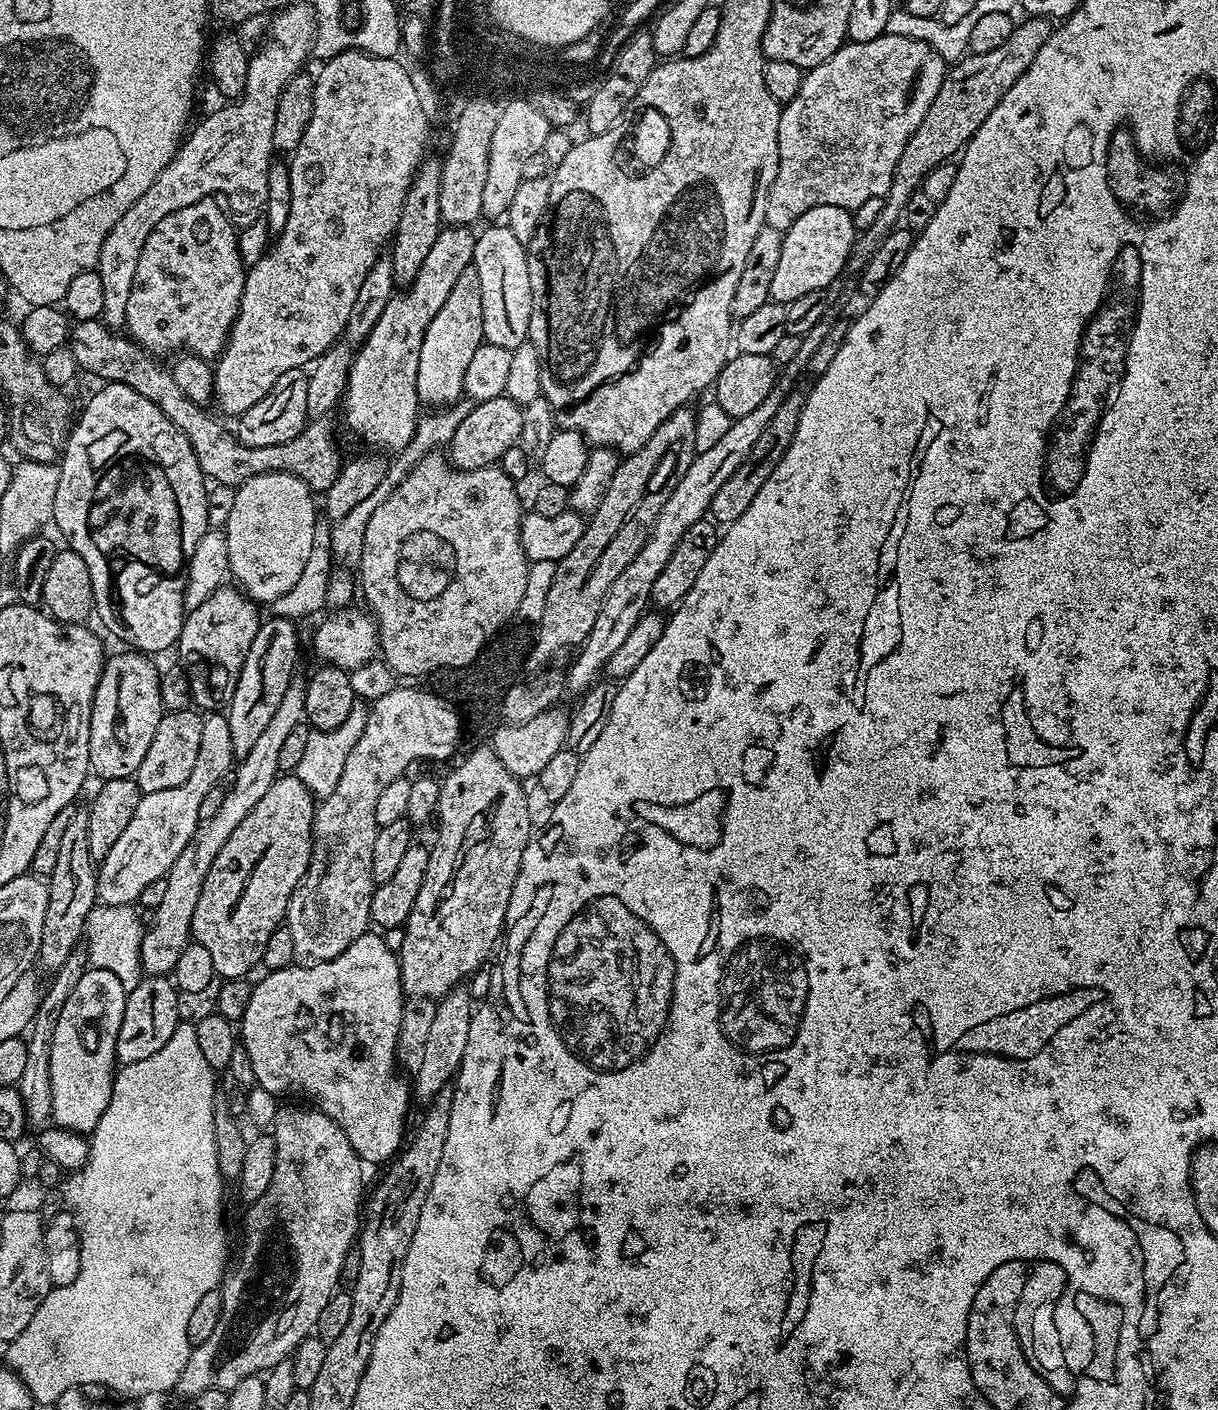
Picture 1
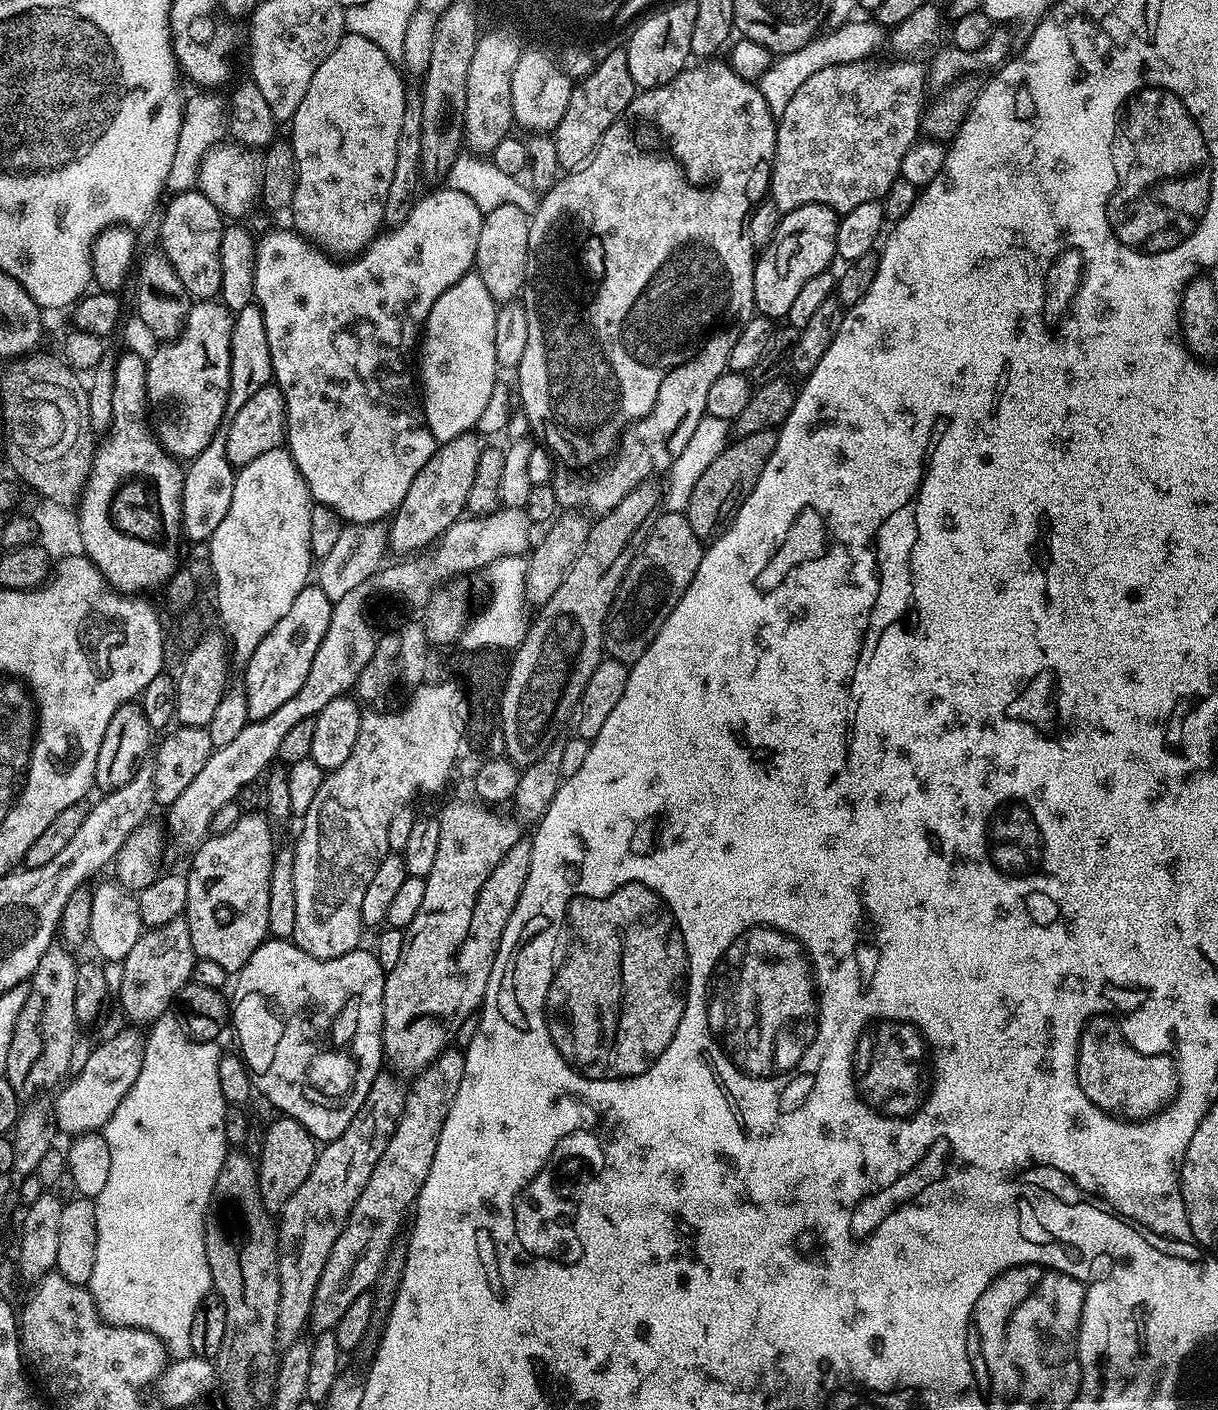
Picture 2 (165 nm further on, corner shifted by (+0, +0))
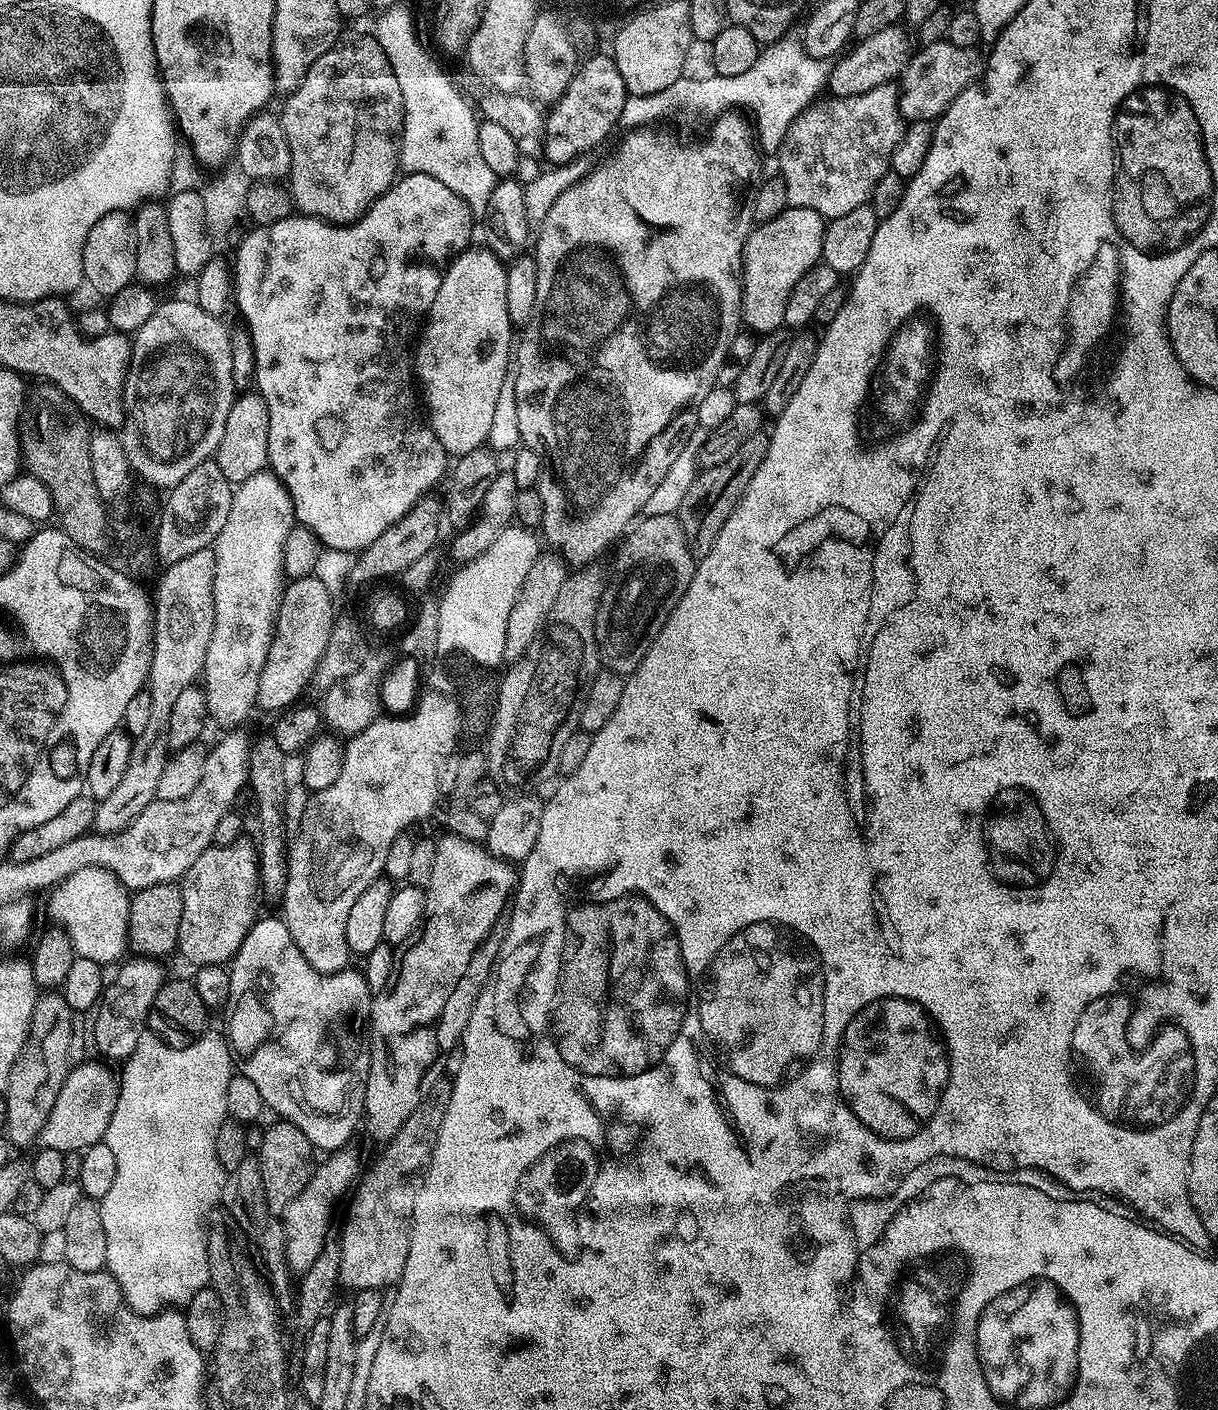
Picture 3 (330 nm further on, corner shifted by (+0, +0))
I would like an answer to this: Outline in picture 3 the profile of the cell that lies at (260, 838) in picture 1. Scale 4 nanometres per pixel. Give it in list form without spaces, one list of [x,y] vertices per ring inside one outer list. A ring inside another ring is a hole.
[[[241,838],[235,840],[230,846],[213,846],[207,848],[202,854],[198,854],[194,866],[190,866],[190,870],[185,872],[182,877],[182,883],[179,885],[179,890],[182,894],[182,922],[178,926],[178,952],[179,955],[184,955],[192,963],[192,966],[196,968],[210,966],[211,964],[227,965],[232,957],[235,956],[237,950],[240,949],[242,942],[246,938],[246,934],[252,929],[252,925],[258,919],[258,913],[256,913],[256,896],[258,897],[258,893],[260,892],[260,862],[257,849],[253,845],[251,848],[246,841],[247,839]]]

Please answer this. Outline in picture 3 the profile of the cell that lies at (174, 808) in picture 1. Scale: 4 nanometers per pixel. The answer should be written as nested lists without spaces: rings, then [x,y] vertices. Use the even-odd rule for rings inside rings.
[[[271,471],[259,472],[239,485],[219,534],[212,543],[214,566],[214,634],[206,650],[202,691],[208,715],[224,726],[240,723],[257,707],[258,678],[266,666],[280,597],[286,587],[283,546],[295,523],[293,502]]]

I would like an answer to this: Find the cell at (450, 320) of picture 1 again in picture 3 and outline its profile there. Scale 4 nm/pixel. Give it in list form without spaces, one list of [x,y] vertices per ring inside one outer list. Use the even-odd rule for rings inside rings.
[[[465,248],[444,271],[442,286],[438,286],[438,294],[434,294],[434,302],[414,348],[414,376],[422,389],[427,419],[438,442],[442,442],[452,458],[470,454],[470,450],[481,447],[493,425],[494,408],[501,393],[507,362],[514,352],[514,325],[506,304],[507,273],[505,261],[494,255],[491,248]]]

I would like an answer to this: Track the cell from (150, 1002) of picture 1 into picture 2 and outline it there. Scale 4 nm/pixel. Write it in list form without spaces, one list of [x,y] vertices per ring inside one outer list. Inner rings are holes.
[[[128,1027],[132,1028],[124,1028],[121,1032],[114,1033],[109,1040],[102,1041],[85,1058],[84,1065],[75,1069],[76,1077],[74,1072],[71,1079],[59,1089],[61,1092],[56,1096],[56,1116],[54,1114],[57,1129],[60,1127],[62,1131],[72,1132],[71,1134],[94,1132],[103,1129],[114,1110],[118,1110],[118,1102],[122,1102],[142,1070],[144,1057],[145,1033],[136,1029],[139,1027]]]

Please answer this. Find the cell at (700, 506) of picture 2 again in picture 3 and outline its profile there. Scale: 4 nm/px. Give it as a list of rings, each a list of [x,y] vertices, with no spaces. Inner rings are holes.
[[[764,430],[752,435],[747,442],[742,442],[742,446],[738,446],[737,452],[727,462],[703,469],[690,486],[690,490],[686,490],[686,498],[682,498],[678,519],[682,534],[686,534],[686,546],[693,558],[703,558],[710,554],[714,538],[718,538],[718,530],[726,526],[726,518],[734,514],[742,494],[746,494],[746,486],[750,486],[750,478],[754,478],[758,466],[762,466],[769,439],[769,433]]]

